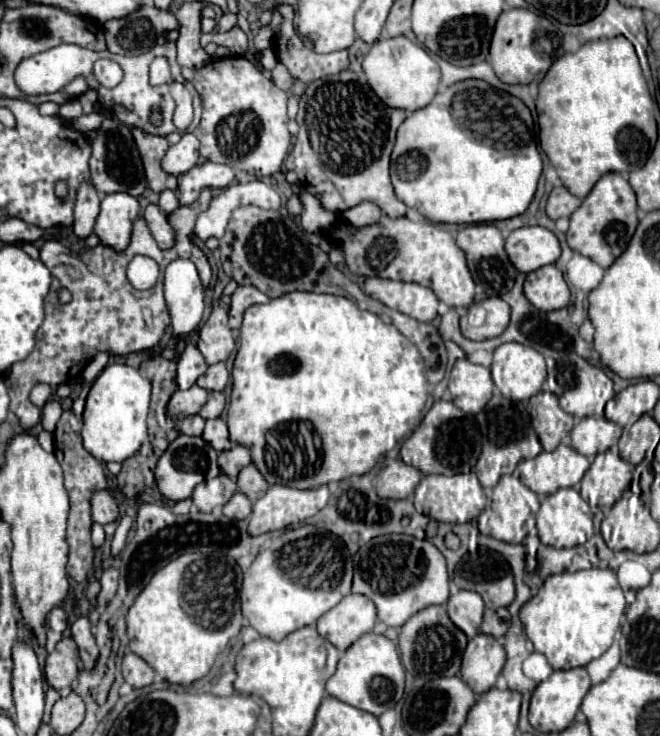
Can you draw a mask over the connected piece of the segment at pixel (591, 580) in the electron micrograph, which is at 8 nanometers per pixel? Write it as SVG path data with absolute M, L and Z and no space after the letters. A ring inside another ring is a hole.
M564 570L544 580L538 594L520 610L520 622L524 624L524 632L532 640L534 650L544 654L554 670L562 670L586 666L590 660L600 658L612 646L624 610L626 600L614 570Z

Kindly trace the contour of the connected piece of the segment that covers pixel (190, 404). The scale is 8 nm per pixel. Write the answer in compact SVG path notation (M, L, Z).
M194 384L188 390L176 390L168 402L168 416L182 420L186 416L198 414L200 408L206 404L206 400L208 400L208 392L198 384Z

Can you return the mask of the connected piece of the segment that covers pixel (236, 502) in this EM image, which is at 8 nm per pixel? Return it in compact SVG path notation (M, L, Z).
M236 492L232 500L224 506L224 514L232 520L244 520L250 516L250 512L252 512L252 502L242 492Z

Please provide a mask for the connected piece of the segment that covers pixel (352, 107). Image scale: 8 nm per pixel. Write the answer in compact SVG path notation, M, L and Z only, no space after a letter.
M344 70L340 74L332 74L326 78L320 78L312 84L308 84L306 92L300 98L300 110L296 116L296 122L300 126L300 132L296 136L296 144L292 152L286 158L286 168L294 170L300 178L300 188L306 192L312 192L320 198L332 198L334 200L320 200L324 208L332 212L348 210L364 200L370 200L380 206L384 214L390 218L400 218L406 214L404 202L400 202L394 194L394 188L390 184L390 154L396 140L398 126L406 120L406 112L398 108L386 106L368 86L366 76L358 76L352 70Z

